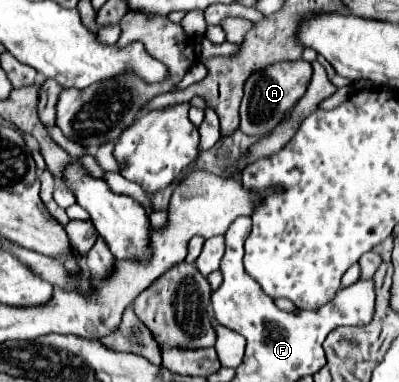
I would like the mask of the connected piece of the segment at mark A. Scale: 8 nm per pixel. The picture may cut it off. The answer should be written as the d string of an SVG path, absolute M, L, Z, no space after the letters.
M306 60L280 62L260 72L254 72L244 86L244 98L240 106L240 130L248 136L260 136L272 132L282 122L284 114L304 96L310 78L312 78L312 66Z

